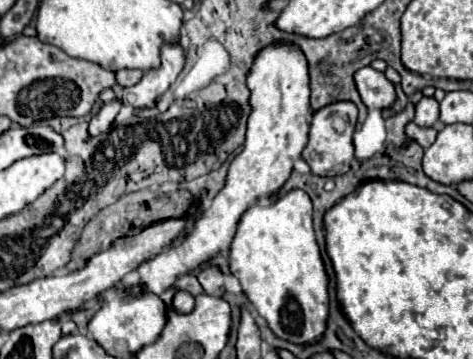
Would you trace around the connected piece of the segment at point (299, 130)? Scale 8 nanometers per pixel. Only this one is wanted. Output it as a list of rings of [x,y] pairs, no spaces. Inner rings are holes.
[[[275,41],[261,47],[247,73],[247,87],[251,93],[251,115],[247,121],[247,139],[243,151],[233,159],[225,187],[213,199],[213,205],[195,221],[195,227],[183,245],[159,253],[155,259],[145,261],[137,269],[141,277],[139,283],[143,283],[147,291],[161,295],[175,283],[177,275],[195,269],[221,249],[229,249],[243,211],[275,193],[289,179],[293,163],[301,157],[301,151],[307,145],[307,121],[313,111],[309,103],[309,67],[303,51],[299,51],[299,45]]]

